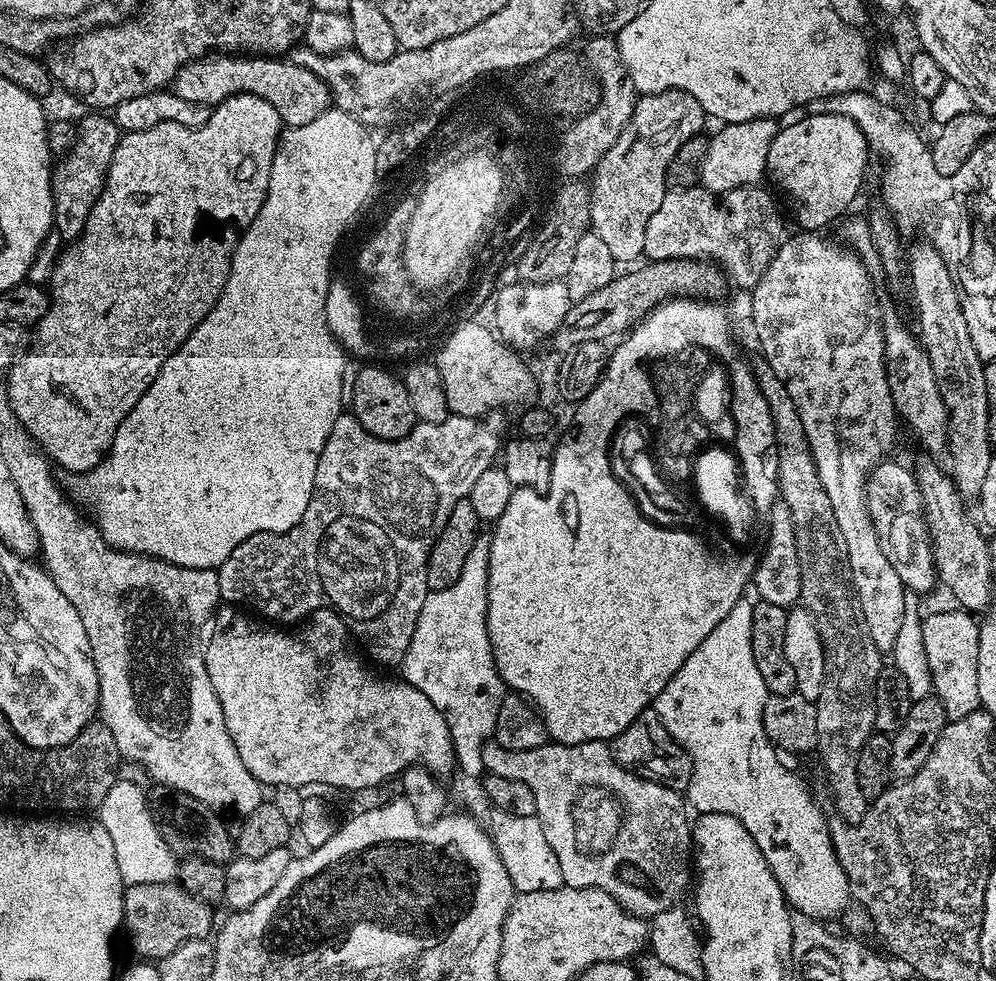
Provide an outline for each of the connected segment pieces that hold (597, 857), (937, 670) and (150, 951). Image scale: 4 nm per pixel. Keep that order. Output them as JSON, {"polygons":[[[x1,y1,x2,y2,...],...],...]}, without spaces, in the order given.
{"polygons":[[[595,740,594,742,582,742,581,744,558,744,549,742,538,746,538,750,506,750,495,742,485,744,482,750,482,762,485,769,491,775,502,778,514,778,518,782,526,782,530,790,534,790,534,802,536,803,537,819,542,824,542,831,546,834,546,839,550,842,550,847,557,855,558,863,561,866,564,884,570,888,597,888,606,894,610,894,621,904,626,911,641,918,651,918,662,914,666,910,677,907,680,895,684,892,684,887,690,884,690,861,694,856,692,847,692,824,690,816,688,820,689,805,685,797,677,789,667,788,658,782,643,780,640,776,635,776,630,770,626,770,612,756,612,749,605,741]],[[932,612,922,620,922,646,926,646,926,662,930,662,932,690,942,702,949,720,966,718,980,708,978,698,978,634,980,620,973,613]],[[168,881,166,883,130,884,125,887,124,892,124,923,122,928,124,934,127,934,133,950,140,955,137,957,144,960,155,960,159,962,173,953,182,942,207,939,213,931,212,912,213,909,211,905,194,899,185,888,179,885,179,883]]]}

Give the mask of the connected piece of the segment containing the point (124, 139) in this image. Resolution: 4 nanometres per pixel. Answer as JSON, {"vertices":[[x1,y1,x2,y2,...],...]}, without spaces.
{"vertices":[[238,95,215,105,207,122,197,128,178,126,178,122,161,122,159,126,150,126,150,130,125,132,121,135,120,145,114,150,114,158,104,179,104,189,98,202,94,202,90,210,90,218,82,234,65,247,68,249,61,254,60,261,52,268,51,303,48,313,35,325,34,343,6,372,12,413,16,415,18,422,22,422,33,441,57,465,60,463,72,472,71,474,83,474,100,465,114,442,114,434,118,434,118,426,128,417,130,410,134,410,138,398,146,394,150,382,158,378,166,358,170,358,170,354,179,350,182,341,204,321,210,310,214,310,228,281,232,255,238,246,240,235,248,229,250,222,254,222,258,210,262,210,262,202,270,186,272,163,276,145,280,143,281,131,280,116,270,102,256,96]]}

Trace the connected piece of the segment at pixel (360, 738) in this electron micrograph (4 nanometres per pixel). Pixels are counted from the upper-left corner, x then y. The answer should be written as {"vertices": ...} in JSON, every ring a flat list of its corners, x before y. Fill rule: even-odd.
{"vertices":[[224,606,215,613,211,628,213,636,209,638,208,645,205,643,202,648,206,674,210,674,210,686,214,686,218,702,222,702,222,718,226,718,226,730,230,730,230,738,238,750,238,758,242,758,246,770,250,770,250,774,254,774,254,778,260,781,261,785,289,784,292,788,303,789,304,784,329,784,332,788,349,788,350,791,359,793,365,788,378,786,384,780,399,777,404,769,413,766,425,768,437,778,453,775,456,755,452,749,446,718,430,702,430,698,422,694,422,690,414,690,414,686,410,686,402,678,383,680,380,676,371,676,367,666,352,653,351,646,344,641,350,636,349,625,333,609,325,606,314,610,295,630,285,630,283,627,269,626,261,622,255,615,245,614,239,607]]}

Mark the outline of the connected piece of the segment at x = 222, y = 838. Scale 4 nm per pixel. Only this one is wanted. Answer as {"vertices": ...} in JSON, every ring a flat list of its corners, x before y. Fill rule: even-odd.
{"vertices":[[168,790,163,794,165,796,154,800,151,809,160,826,162,838,168,843,168,849,178,858,197,856,215,864,227,865,234,856,234,836,233,833,232,836,228,833,228,828,220,817,223,815,185,792]]}

